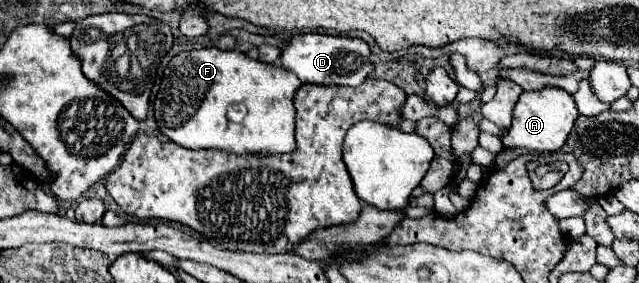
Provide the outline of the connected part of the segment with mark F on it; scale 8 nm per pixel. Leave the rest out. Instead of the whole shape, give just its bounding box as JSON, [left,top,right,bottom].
[154,48,302,154]

